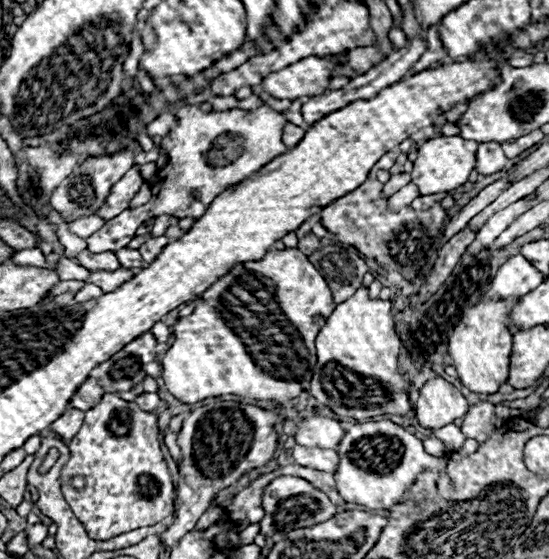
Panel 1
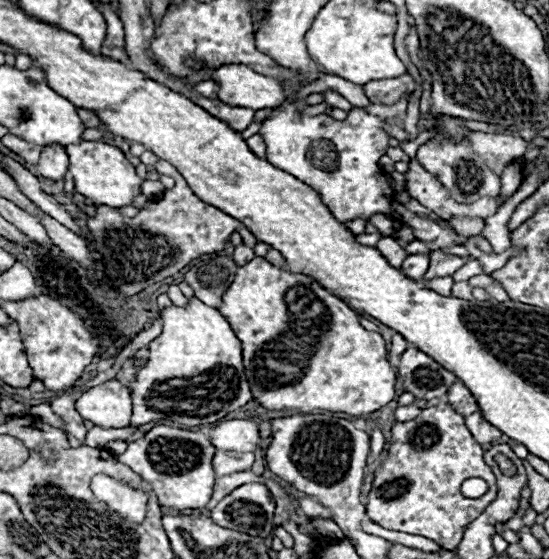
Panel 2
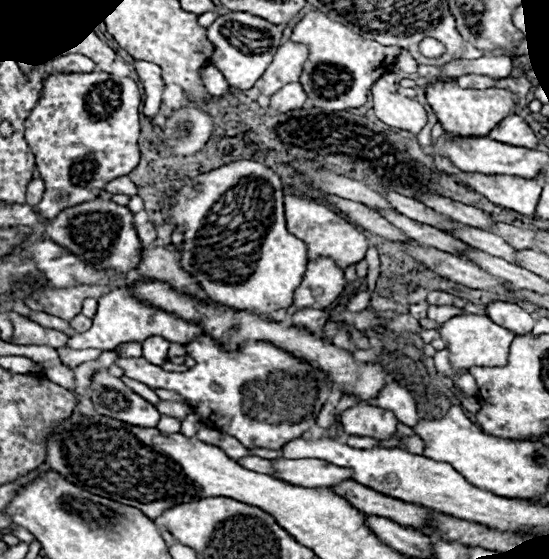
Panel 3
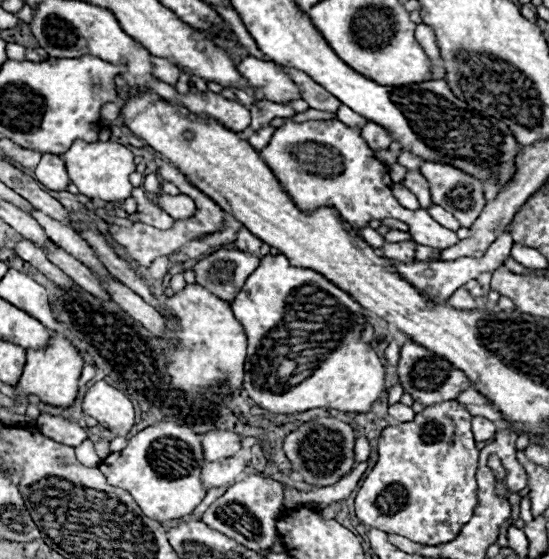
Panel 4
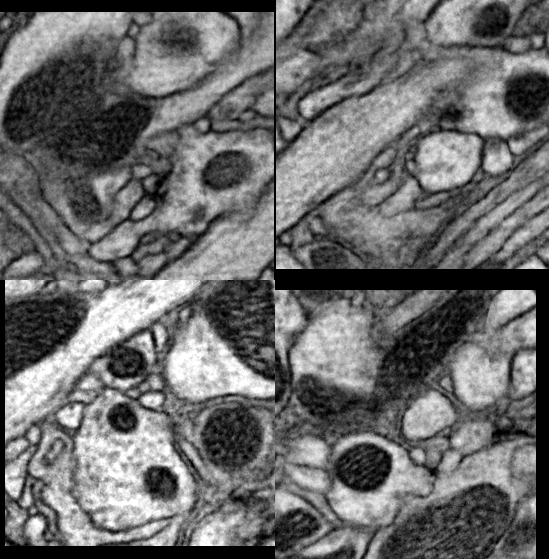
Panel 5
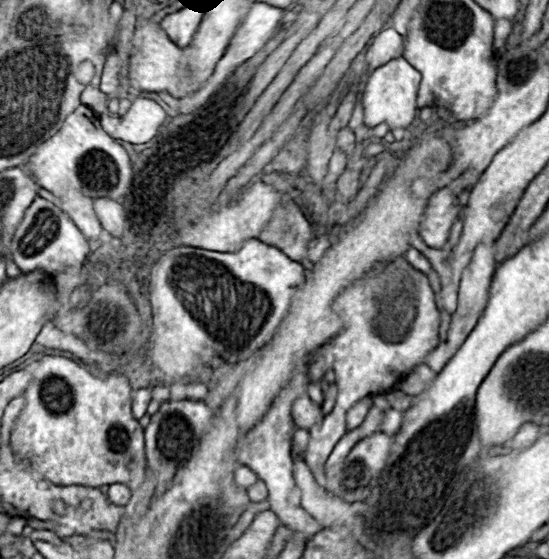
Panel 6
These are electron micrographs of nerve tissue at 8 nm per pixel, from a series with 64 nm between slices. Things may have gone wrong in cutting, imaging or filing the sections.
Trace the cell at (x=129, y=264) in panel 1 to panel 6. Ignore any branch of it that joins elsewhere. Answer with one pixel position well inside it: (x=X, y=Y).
(x=298, y=442)

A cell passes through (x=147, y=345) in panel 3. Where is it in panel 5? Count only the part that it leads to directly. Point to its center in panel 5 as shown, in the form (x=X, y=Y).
(x=147, y=267)

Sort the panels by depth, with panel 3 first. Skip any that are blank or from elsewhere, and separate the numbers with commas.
3, 6, 4, 5, 1, 2

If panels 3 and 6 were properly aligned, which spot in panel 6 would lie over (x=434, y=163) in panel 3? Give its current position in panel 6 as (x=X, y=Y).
(x=197, y=106)

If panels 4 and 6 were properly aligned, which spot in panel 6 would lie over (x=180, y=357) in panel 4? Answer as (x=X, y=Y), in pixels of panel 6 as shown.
(x=200, y=190)

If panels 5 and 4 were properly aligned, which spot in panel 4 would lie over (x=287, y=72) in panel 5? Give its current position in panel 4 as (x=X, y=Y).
(x=262, y=83)

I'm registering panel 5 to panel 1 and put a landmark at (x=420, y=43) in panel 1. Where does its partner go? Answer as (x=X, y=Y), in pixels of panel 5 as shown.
(x=417, y=32)

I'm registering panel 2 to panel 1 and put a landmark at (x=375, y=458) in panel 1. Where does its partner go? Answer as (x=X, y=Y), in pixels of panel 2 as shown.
(x=174, y=462)

